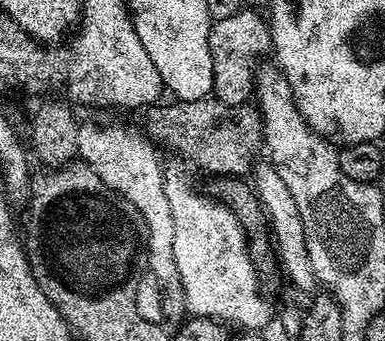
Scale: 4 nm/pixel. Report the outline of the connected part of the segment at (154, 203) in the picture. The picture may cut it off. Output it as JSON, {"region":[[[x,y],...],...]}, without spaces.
{"region":[[[88,122],[79,127],[76,131],[78,136],[78,148],[76,149],[79,161],[87,164],[115,194],[127,200],[129,207],[144,221],[144,226],[148,229],[148,238],[146,234],[146,262],[148,258],[147,269],[154,273],[160,281],[163,290],[164,317],[183,319],[186,314],[184,305],[184,293],[180,287],[180,277],[178,268],[174,264],[174,218],[170,216],[170,200],[166,200],[164,191],[164,175],[160,170],[160,160],[156,156],[157,147],[150,144],[149,139],[143,133],[131,130],[128,126],[104,126],[100,127],[96,122]]]}

